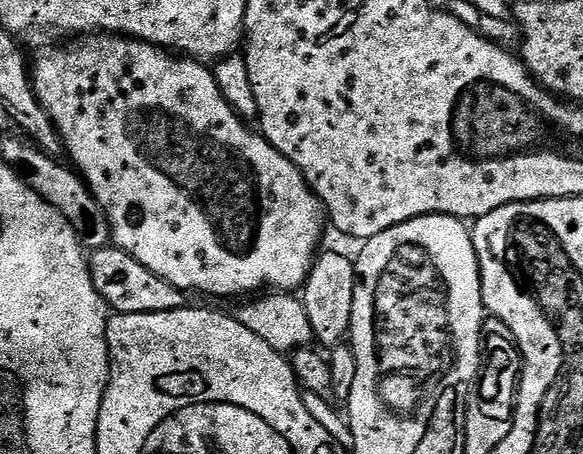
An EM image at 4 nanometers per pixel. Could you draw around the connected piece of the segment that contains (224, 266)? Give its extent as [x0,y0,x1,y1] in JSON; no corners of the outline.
[31,34,327,296]

